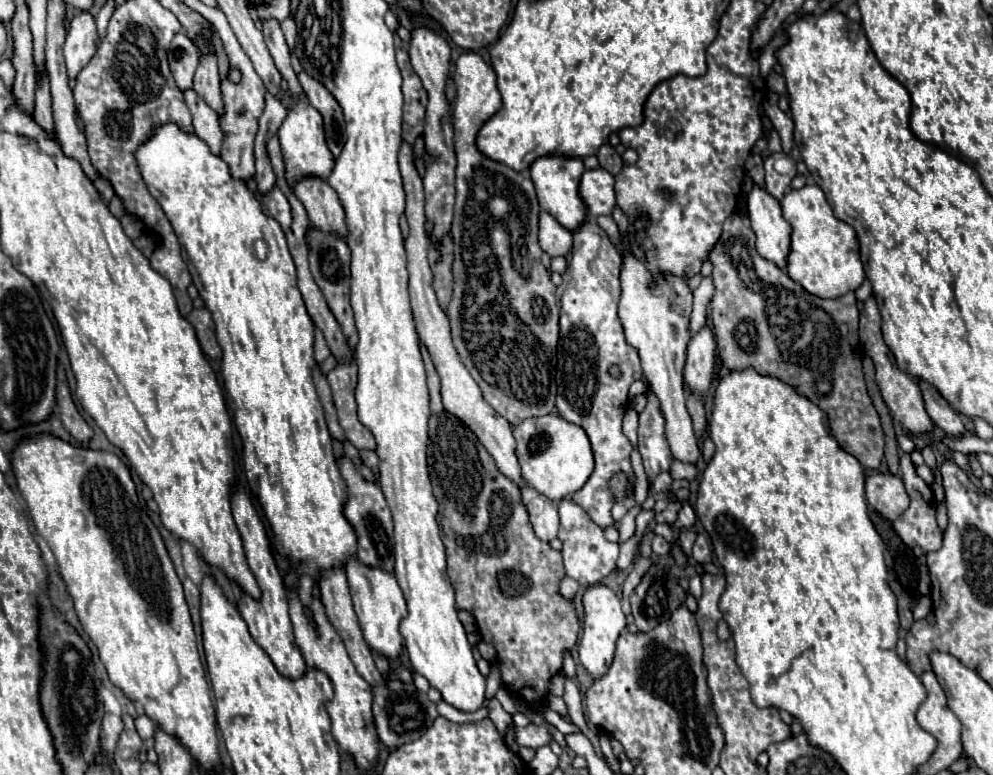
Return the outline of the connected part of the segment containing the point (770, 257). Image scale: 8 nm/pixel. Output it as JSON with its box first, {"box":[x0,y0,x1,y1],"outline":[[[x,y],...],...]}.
{"box":[747,187,791,269],"outline":[[[753,187],[753,191],[749,193],[747,209],[749,209],[749,219],[751,219],[751,229],[757,235],[757,245],[755,247],[757,247],[759,255],[763,255],[767,261],[775,263],[777,267],[785,269],[789,247],[791,247],[791,225],[783,219],[779,201],[773,199],[763,187]]]}

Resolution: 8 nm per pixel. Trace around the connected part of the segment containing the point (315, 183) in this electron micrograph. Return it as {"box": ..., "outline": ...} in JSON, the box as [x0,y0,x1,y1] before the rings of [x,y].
{"box":[295,177,347,239],"outline":[[[317,177],[303,179],[295,187],[295,197],[305,205],[313,227],[319,227],[319,231],[335,231],[341,239],[347,237],[343,205],[327,181]]]}

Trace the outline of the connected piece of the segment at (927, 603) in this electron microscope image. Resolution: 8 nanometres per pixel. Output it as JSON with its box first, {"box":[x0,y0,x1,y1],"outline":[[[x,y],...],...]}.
{"box":[913,596,932,621],"outline":[[[923,596],[920,599],[913,610],[914,621],[926,618],[932,609],[932,601],[928,597]]]}

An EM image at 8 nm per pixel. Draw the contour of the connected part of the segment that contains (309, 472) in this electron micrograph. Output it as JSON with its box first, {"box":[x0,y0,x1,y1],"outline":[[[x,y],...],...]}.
{"box":[135,123,357,623],"outline":[[[167,123],[167,125],[161,125],[155,135],[143,143],[137,153],[135,153],[137,161],[139,161],[139,169],[141,169],[141,175],[147,183],[147,189],[149,193],[159,201],[159,205],[163,207],[167,219],[171,221],[177,237],[179,237],[179,243],[185,251],[187,259],[187,267],[192,276],[192,281],[201,299],[205,301],[205,307],[211,311],[213,315],[213,321],[215,321],[215,333],[217,333],[217,341],[219,341],[219,347],[223,349],[223,363],[221,363],[221,375],[223,375],[223,381],[225,381],[225,391],[229,395],[227,403],[233,411],[233,419],[235,419],[235,427],[243,439],[243,461],[245,461],[245,475],[247,475],[247,483],[257,499],[257,503],[261,505],[263,513],[265,513],[265,519],[267,523],[271,525],[273,529],[273,535],[275,535],[275,547],[277,551],[289,559],[291,563],[291,569],[297,573],[297,591],[299,591],[299,599],[307,611],[307,617],[309,621],[313,623],[311,619],[311,611],[309,611],[309,605],[311,605],[311,591],[313,587],[321,581],[321,573],[325,569],[335,569],[335,567],[343,567],[347,565],[349,559],[353,559],[357,553],[355,553],[355,547],[357,547],[357,535],[355,535],[355,529],[351,527],[351,523],[345,519],[343,515],[343,507],[347,503],[347,487],[345,487],[345,481],[339,473],[339,465],[333,457],[333,445],[331,445],[331,435],[327,431],[327,425],[325,425],[325,417],[323,417],[323,407],[319,403],[319,397],[317,397],[317,391],[315,391],[315,383],[313,383],[313,365],[315,365],[315,359],[313,359],[313,321],[305,309],[305,303],[301,299],[301,293],[297,289],[297,275],[295,275],[295,265],[293,265],[293,259],[291,259],[291,253],[287,249],[287,243],[285,243],[285,233],[281,231],[279,223],[273,219],[273,217],[267,217],[263,211],[261,211],[261,203],[255,199],[255,195],[249,191],[249,187],[243,183],[243,181],[235,181],[231,175],[229,175],[229,167],[227,163],[213,155],[207,147],[205,141],[201,141],[195,133],[183,133],[175,123]]]}

